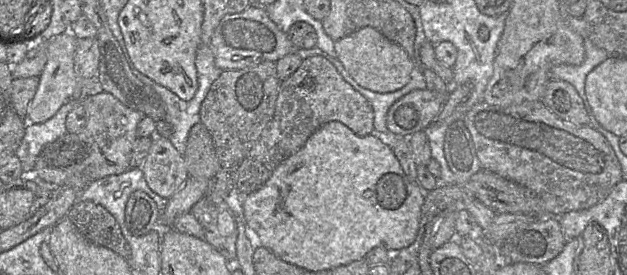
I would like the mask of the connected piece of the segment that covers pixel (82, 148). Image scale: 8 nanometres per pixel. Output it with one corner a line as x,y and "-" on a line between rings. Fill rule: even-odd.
105,91
87,96
82,105
87,114
84,129
79,133
67,132
44,146
36,159
32,177
51,186
69,184
81,190
93,180
119,175
130,169
136,128
146,115
126,107

